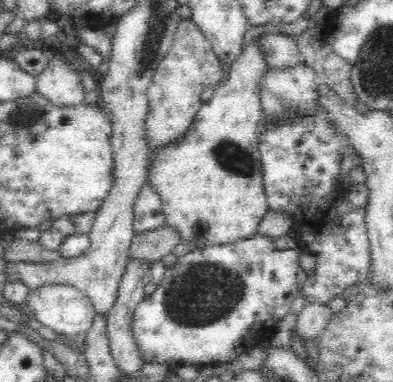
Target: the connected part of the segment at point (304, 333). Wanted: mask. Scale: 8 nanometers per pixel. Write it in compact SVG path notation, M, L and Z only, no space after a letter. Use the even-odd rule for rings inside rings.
M318 302L306 304L300 314L297 315L294 328L295 335L300 337L304 343L310 340L316 346L330 318L331 312L328 305L322 306Z

